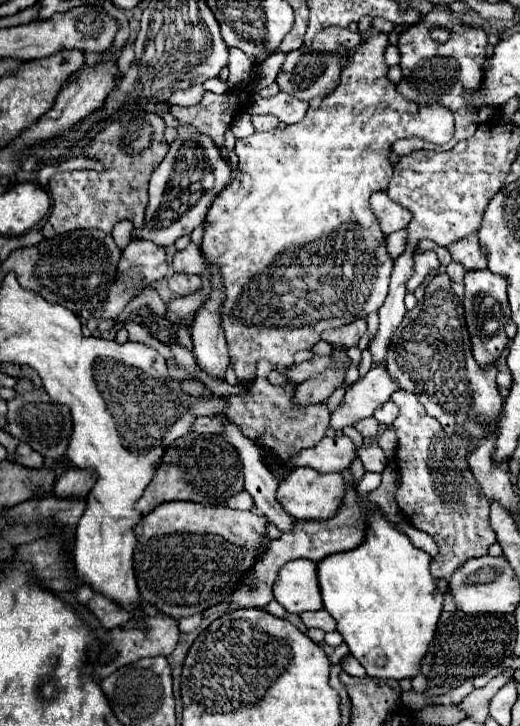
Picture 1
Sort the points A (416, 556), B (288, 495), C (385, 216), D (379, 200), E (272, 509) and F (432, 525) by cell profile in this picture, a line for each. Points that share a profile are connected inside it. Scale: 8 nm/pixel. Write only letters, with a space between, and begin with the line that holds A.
A
B
C D
E
F

